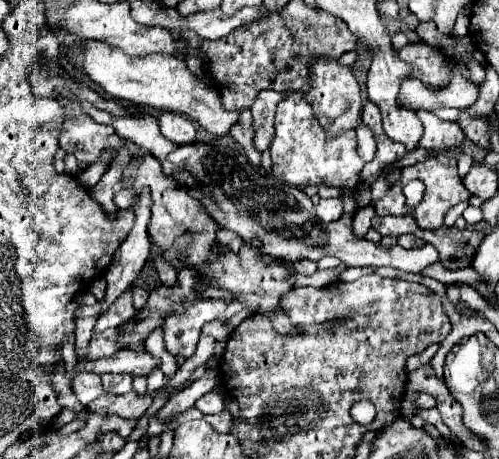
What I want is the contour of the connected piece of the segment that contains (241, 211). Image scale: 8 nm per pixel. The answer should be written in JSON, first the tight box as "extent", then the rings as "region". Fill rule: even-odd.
{"extent":[86,104,438,272],"region":[[[86,104],[86,110],[100,124],[110,124],[112,128],[116,128],[118,136],[132,140],[140,148],[146,148],[148,152],[152,152],[152,156],[160,160],[166,174],[178,172],[178,168],[186,168],[188,172],[192,172],[192,176],[200,180],[200,188],[210,190],[214,194],[214,200],[210,200],[204,192],[190,190],[192,196],[198,196],[198,200],[204,200],[204,206],[208,208],[210,216],[222,228],[236,232],[244,242],[252,242],[258,238],[262,242],[262,252],[268,256],[282,258],[286,262],[296,262],[300,258],[318,262],[324,256],[336,256],[348,268],[390,266],[402,272],[420,272],[422,268],[438,262],[438,252],[430,244],[424,244],[418,250],[406,250],[398,244],[384,248],[378,242],[354,238],[352,218],[350,218],[350,210],[354,208],[354,198],[344,198],[346,214],[342,216],[342,220],[336,220],[330,224],[322,222],[318,214],[314,212],[312,200],[300,188],[282,184],[280,180],[274,180],[274,176],[266,176],[258,168],[254,168],[248,162],[242,146],[232,136],[218,138],[216,142],[210,142],[210,144],[208,142],[174,144],[160,134],[158,120],[150,114],[112,118],[108,112],[96,112],[92,104]]]}

